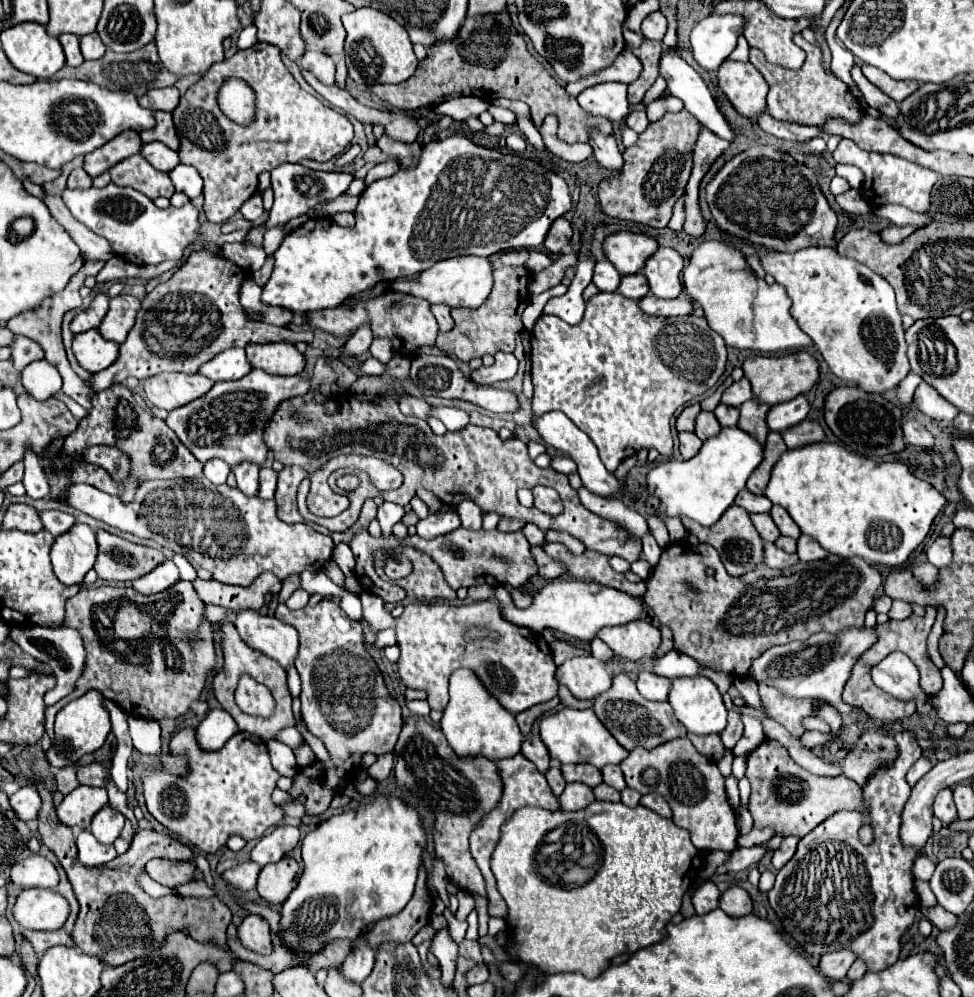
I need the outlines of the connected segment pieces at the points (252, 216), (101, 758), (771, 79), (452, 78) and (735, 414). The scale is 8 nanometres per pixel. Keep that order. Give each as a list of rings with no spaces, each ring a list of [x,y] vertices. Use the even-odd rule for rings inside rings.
[[[252,195],[242,207],[240,207],[240,213],[244,215],[244,219],[250,219],[250,221],[258,221],[262,215],[264,215],[264,207],[262,207],[262,197],[260,195]]]
[[[110,733],[110,735],[108,735],[108,739],[106,739],[106,743],[102,745],[102,749],[98,749],[98,751],[94,751],[94,753],[92,753],[92,755],[94,755],[94,759],[96,759],[96,763],[98,763],[98,765],[102,765],[102,769],[104,769],[104,773],[106,773],[106,775],[110,773],[110,767],[112,767],[114,747],[116,747],[116,743],[114,743],[114,735]]]
[[[800,33],[794,35],[794,43],[806,51],[806,61],[802,69],[792,71],[778,65],[772,65],[764,59],[764,53],[760,49],[750,49],[750,63],[764,75],[768,81],[768,113],[774,119],[782,119],[788,123],[798,125],[822,125],[822,121],[828,119],[844,119],[846,123],[858,123],[864,115],[862,105],[854,95],[850,95],[850,89],[846,83],[842,83],[836,75],[826,71],[822,67],[822,51],[820,47],[808,43]]]
[[[508,11],[492,15],[466,17],[466,23],[454,37],[454,41],[436,43],[424,61],[420,61],[418,71],[398,85],[374,85],[372,91],[388,105],[400,111],[414,111],[418,107],[434,107],[456,95],[478,95],[486,101],[500,97],[520,99],[528,103],[532,111],[532,121],[540,129],[546,115],[556,115],[560,121],[558,139],[564,143],[590,143],[590,131],[598,129],[604,135],[612,135],[614,127],[608,119],[592,117],[574,97],[570,97],[564,87],[528,53],[524,37],[512,27]]]
[[[718,405],[716,409],[714,409],[714,415],[716,415],[716,419],[718,419],[718,423],[722,425],[722,427],[736,427],[736,423],[738,423],[738,417],[740,417],[740,411],[736,409],[736,407],[728,407],[728,405]]]

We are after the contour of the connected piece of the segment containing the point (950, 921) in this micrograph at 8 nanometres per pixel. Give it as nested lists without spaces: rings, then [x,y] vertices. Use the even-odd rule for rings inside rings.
[[[936,905],[936,909],[930,911],[930,913],[926,913],[926,911],[922,909],[922,913],[924,913],[924,915],[932,921],[932,925],[936,925],[938,929],[950,929],[950,927],[954,927],[954,923],[958,923],[958,917],[952,915],[952,913],[946,913],[946,909],[942,909],[940,905]]]

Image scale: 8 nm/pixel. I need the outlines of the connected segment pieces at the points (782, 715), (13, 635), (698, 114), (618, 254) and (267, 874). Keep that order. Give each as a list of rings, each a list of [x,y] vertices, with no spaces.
[[[760,685],[760,699],[768,717],[784,725],[794,737],[804,733],[800,719],[812,715],[812,699],[790,699],[768,685]]]
[[[16,625],[10,631],[10,639],[14,643],[20,645],[20,649],[40,661],[44,661],[46,665],[52,667],[54,677],[58,679],[56,687],[52,691],[48,691],[44,695],[46,705],[56,703],[58,699],[70,695],[76,687],[76,681],[82,677],[82,671],[86,667],[86,647],[82,643],[82,635],[78,635],[78,631],[70,629],[70,627],[54,627],[54,629],[46,629],[46,627],[34,627],[34,625]]]
[[[670,47],[670,49],[664,49],[662,53],[662,59],[660,59],[660,75],[666,79],[666,85],[668,85],[668,93],[678,97],[682,103],[684,103],[684,109],[690,111],[704,127],[708,127],[710,131],[714,131],[716,135],[720,135],[722,139],[726,141],[732,141],[734,139],[734,133],[730,129],[730,125],[726,123],[724,115],[718,111],[716,107],[716,101],[710,93],[710,89],[706,87],[704,79],[680,57],[680,53],[676,51],[676,47]]]
[[[618,231],[604,239],[602,249],[620,275],[632,275],[642,271],[646,259],[658,249],[658,243],[644,233]]]
[[[282,857],[278,863],[262,867],[256,891],[264,901],[280,905],[296,887],[298,877],[300,877],[300,865],[290,857]]]

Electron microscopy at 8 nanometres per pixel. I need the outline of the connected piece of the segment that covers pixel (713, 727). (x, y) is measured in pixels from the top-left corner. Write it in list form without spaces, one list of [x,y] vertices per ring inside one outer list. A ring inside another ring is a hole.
[[[678,677],[668,703],[690,733],[720,733],[726,727],[726,707],[718,687],[708,677]]]

